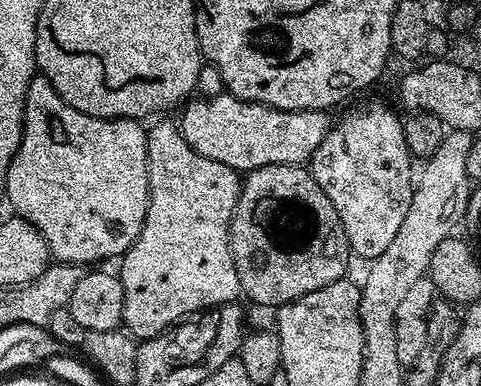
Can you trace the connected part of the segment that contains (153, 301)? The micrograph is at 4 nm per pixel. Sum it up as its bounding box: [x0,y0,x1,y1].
[119,121,242,340]

